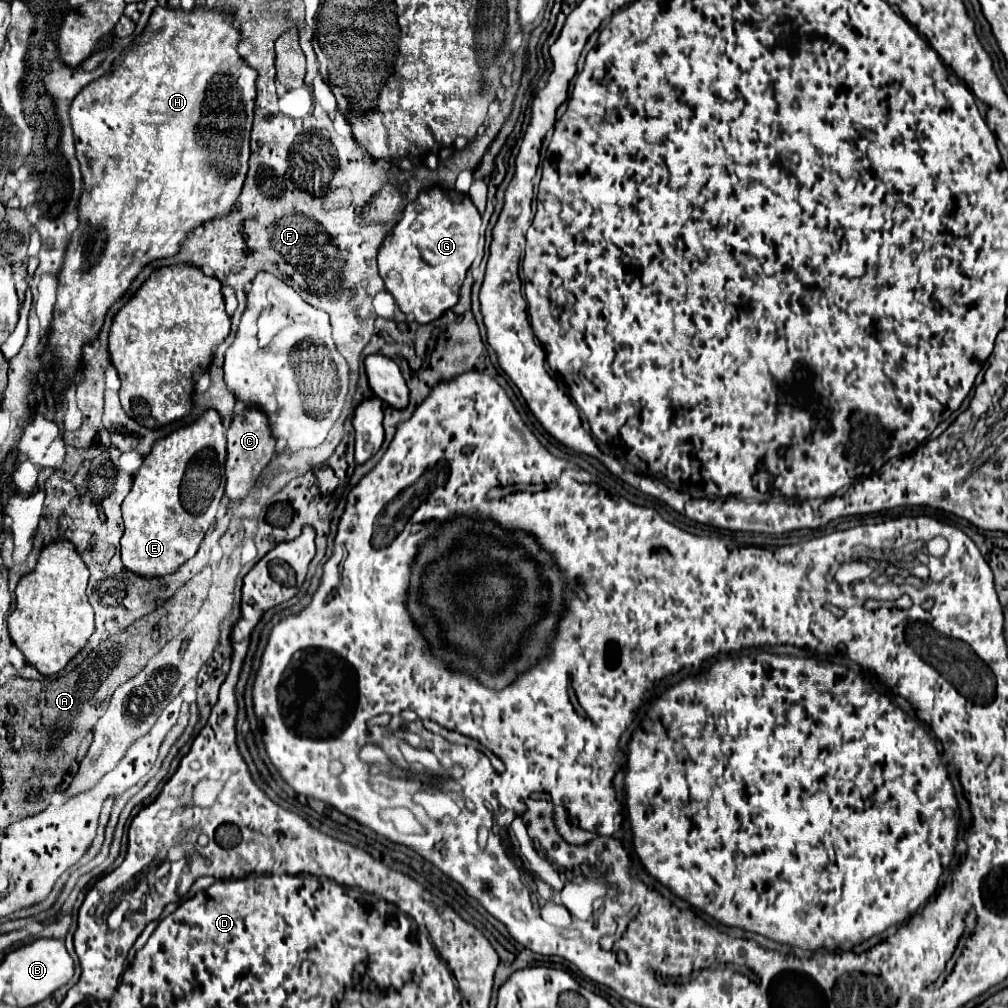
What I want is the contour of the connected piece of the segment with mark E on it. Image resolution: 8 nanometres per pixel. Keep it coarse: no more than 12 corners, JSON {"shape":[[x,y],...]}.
{"shape":[[216,409],[158,439],[122,503],[122,561],[196,555],[224,495]]}

